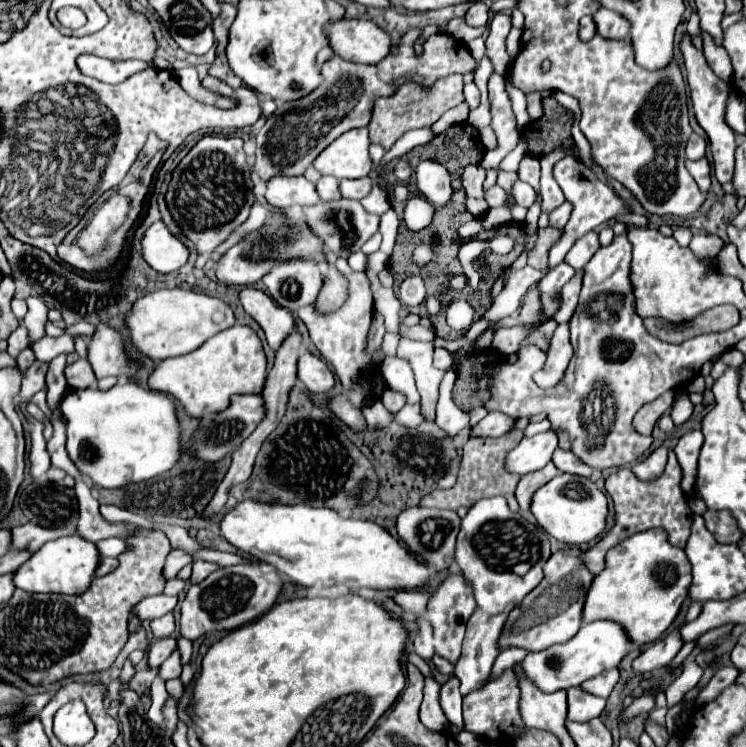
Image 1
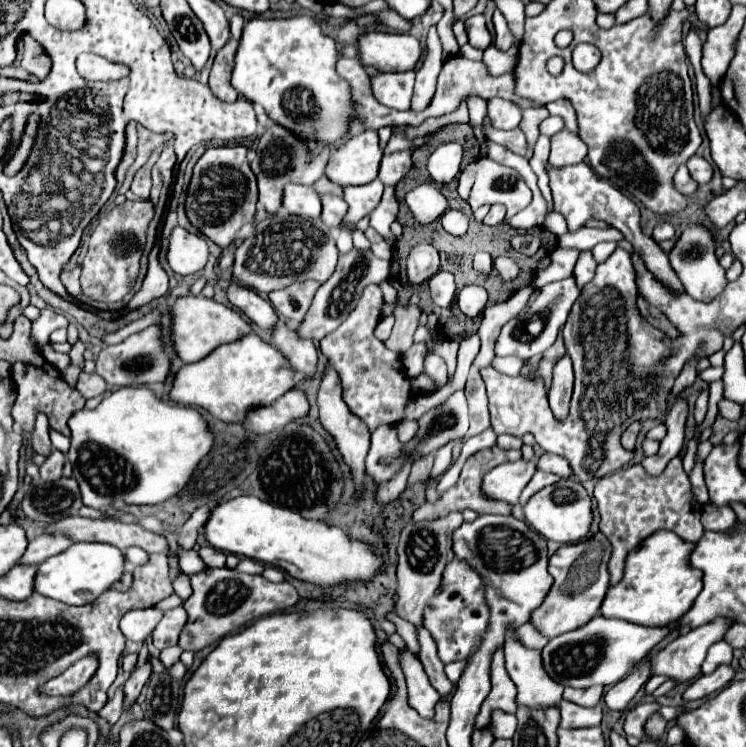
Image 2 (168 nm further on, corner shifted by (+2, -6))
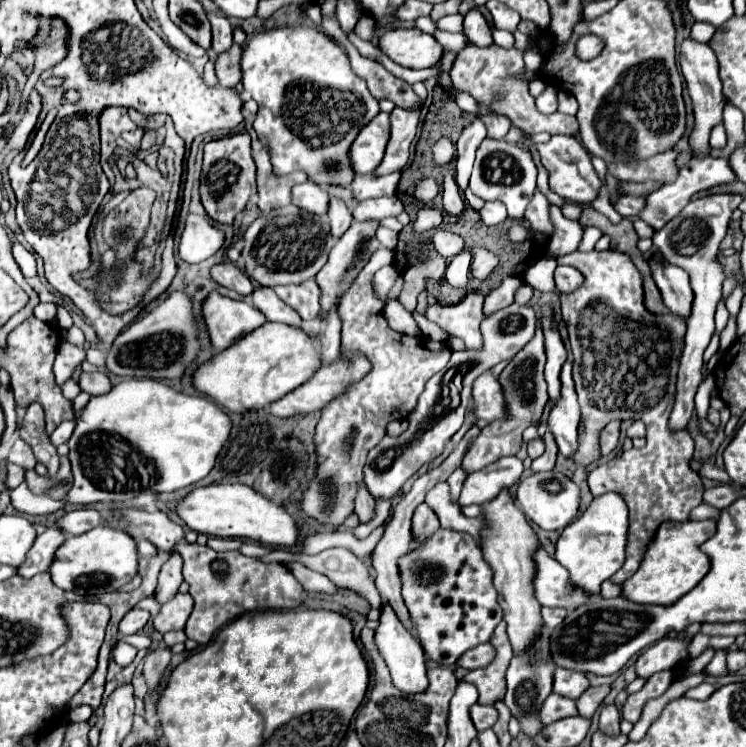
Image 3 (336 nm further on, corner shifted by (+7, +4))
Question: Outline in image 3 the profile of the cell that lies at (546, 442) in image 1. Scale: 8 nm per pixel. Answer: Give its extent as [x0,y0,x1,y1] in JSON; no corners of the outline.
[458,457,524,507]

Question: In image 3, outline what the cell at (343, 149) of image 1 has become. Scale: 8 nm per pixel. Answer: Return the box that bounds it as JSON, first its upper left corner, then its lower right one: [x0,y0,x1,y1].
[350,113,390,175]

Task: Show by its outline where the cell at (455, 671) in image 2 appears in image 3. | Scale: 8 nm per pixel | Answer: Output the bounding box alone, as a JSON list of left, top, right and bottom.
[458,643,494,669]

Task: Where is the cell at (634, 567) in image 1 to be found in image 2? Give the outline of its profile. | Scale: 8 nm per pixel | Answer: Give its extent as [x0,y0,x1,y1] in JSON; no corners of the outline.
[599,531,703,627]

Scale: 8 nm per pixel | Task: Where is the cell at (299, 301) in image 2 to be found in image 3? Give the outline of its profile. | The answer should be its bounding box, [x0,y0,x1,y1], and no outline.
[274,279,322,321]

